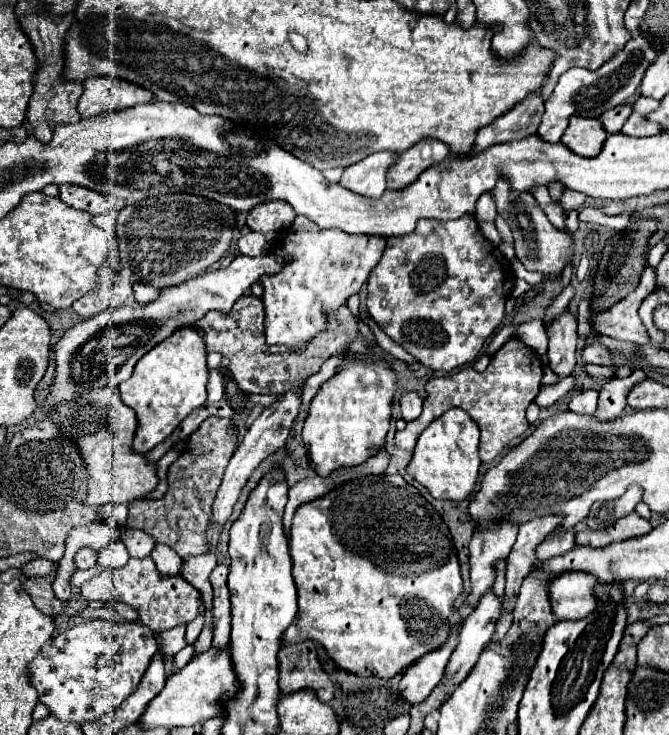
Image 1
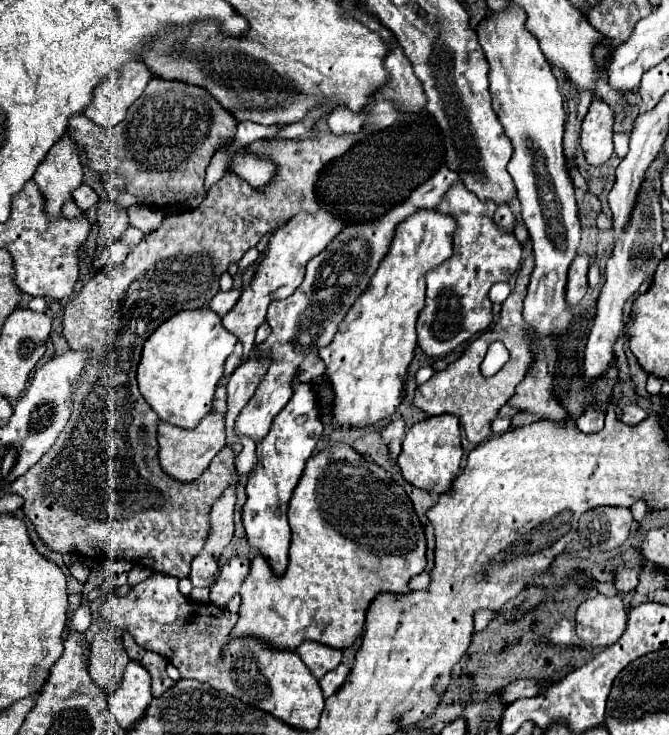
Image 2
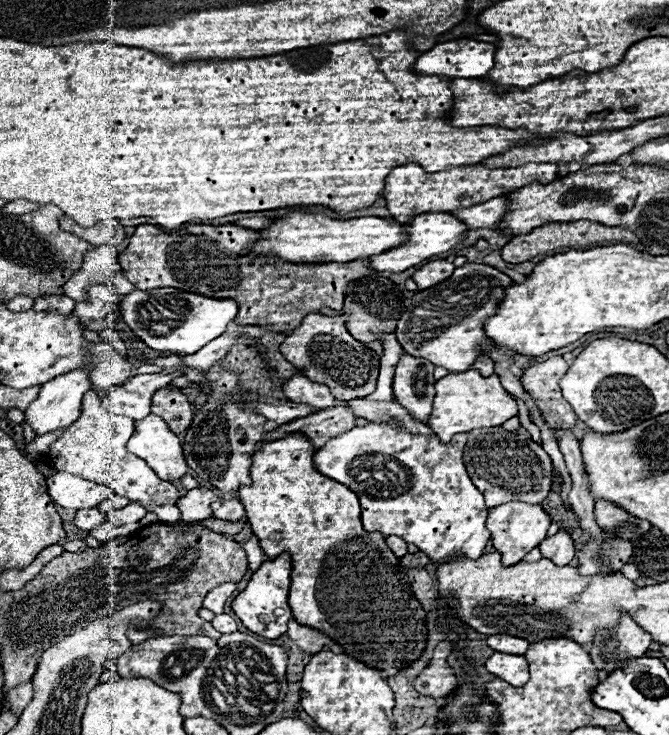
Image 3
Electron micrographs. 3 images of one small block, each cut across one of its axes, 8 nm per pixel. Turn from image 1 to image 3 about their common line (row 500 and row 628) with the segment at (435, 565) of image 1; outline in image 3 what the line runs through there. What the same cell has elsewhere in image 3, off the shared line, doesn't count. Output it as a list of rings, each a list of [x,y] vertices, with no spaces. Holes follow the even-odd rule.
[[[288,436],[288,438],[282,438],[282,440],[276,440],[276,442],[264,442],[262,446],[260,446],[260,450],[256,450],[254,454],[252,454],[252,468],[250,468],[250,476],[252,476],[252,486],[248,488],[248,486],[244,486],[240,492],[238,492],[238,498],[240,498],[240,502],[244,504],[244,508],[246,508],[246,516],[248,516],[248,522],[250,522],[250,526],[252,526],[252,532],[260,538],[260,546],[262,546],[262,550],[264,550],[264,554],[266,554],[266,558],[268,560],[274,560],[278,554],[282,554],[282,552],[288,552],[290,556],[292,556],[292,582],[290,582],[290,596],[288,596],[288,604],[290,604],[290,608],[292,608],[292,618],[296,620],[296,622],[300,622],[302,626],[308,626],[308,628],[314,628],[314,630],[318,630],[318,632],[324,632],[326,636],[330,636],[330,638],[334,638],[334,642],[336,644],[340,644],[342,648],[344,648],[344,654],[350,654],[352,658],[356,658],[358,662],[364,662],[366,666],[370,666],[370,668],[376,668],[376,670],[380,670],[382,672],[382,676],[384,678],[390,678],[390,676],[398,676],[398,674],[390,674],[390,672],[400,672],[402,668],[406,668],[406,666],[410,666],[412,662],[416,662],[420,656],[422,656],[422,652],[426,650],[426,642],[428,642],[428,628],[426,628],[426,612],[424,612],[424,608],[420,606],[420,602],[416,602],[416,596],[414,596],[414,592],[412,592],[412,588],[410,588],[410,580],[408,578],[400,578],[400,576],[404,576],[404,570],[402,568],[398,568],[398,564],[400,564],[400,560],[398,560],[398,556],[394,556],[392,554],[392,550],[390,550],[390,554],[388,554],[388,544],[386,544],[386,540],[384,540],[384,536],[380,534],[380,532],[366,532],[364,528],[362,528],[362,522],[360,522],[360,502],[358,502],[358,498],[356,498],[356,494],[352,494],[352,490],[348,490],[346,486],[340,486],[340,482],[332,482],[332,480],[328,480],[328,478],[324,478],[314,466],[312,466],[312,454],[316,452],[316,448],[312,446],[312,444],[308,444],[308,440],[306,438],[300,438],[300,436]]]

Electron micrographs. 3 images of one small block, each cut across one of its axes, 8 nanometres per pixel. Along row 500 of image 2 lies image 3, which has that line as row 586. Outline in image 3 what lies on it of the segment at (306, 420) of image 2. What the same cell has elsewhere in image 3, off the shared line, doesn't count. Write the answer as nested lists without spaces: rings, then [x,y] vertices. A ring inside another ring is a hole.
[[[282,552],[272,562],[264,562],[250,578],[248,586],[232,600],[234,614],[242,620],[242,624],[252,630],[254,634],[260,634],[264,638],[280,638],[286,632],[286,624],[292,618],[290,606],[288,606],[288,588],[290,588],[290,554]]]

